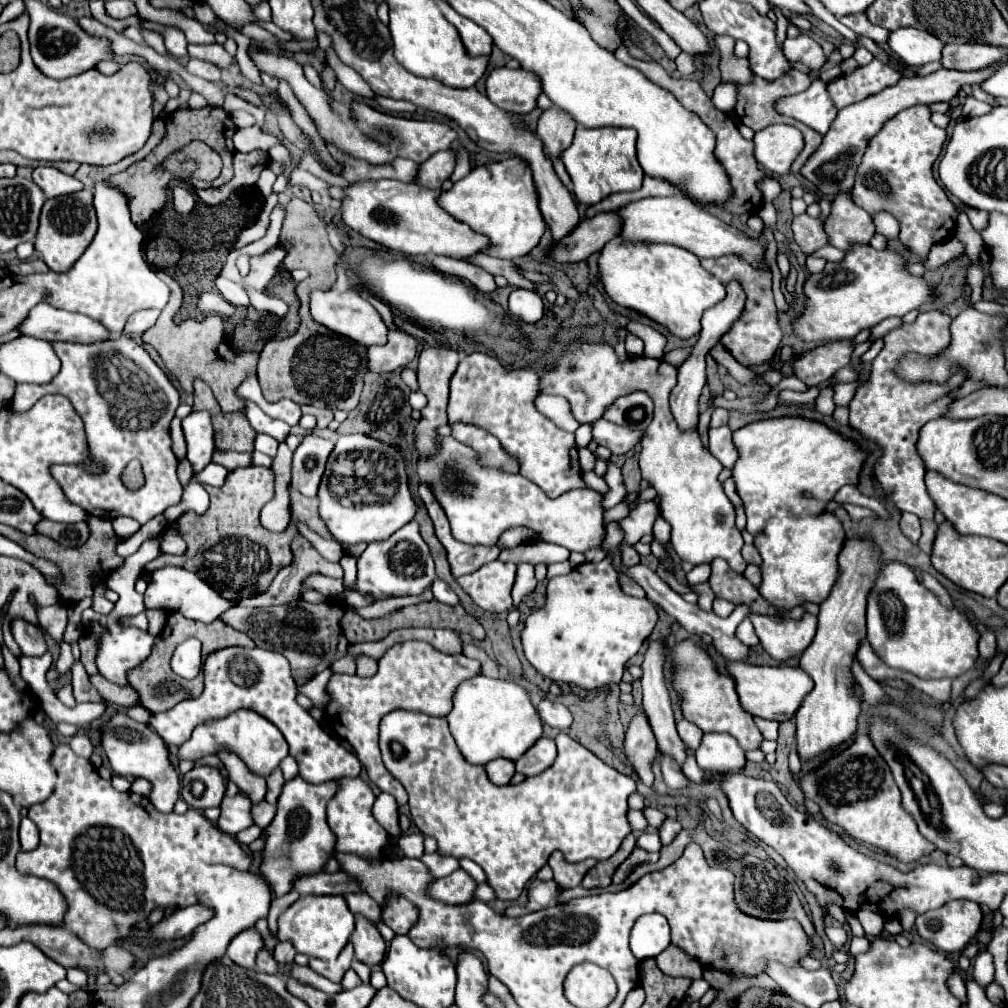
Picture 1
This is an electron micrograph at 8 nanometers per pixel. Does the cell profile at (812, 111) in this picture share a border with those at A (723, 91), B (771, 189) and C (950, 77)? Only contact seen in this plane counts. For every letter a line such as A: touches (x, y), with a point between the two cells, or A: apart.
A: apart
B: apart
C: touches (831, 122)

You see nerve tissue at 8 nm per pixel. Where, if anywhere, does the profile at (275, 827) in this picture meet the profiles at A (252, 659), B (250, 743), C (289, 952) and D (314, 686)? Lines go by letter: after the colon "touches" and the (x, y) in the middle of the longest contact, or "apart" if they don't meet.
A: touches (313, 782)
B: apart
C: apart
D: apart

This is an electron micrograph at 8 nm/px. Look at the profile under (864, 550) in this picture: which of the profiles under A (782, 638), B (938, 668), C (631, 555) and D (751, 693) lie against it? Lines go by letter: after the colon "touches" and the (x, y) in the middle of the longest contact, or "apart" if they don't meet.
A: touches (813, 638)
B: touches (866, 600)
C: apart
D: touches (809, 692)

